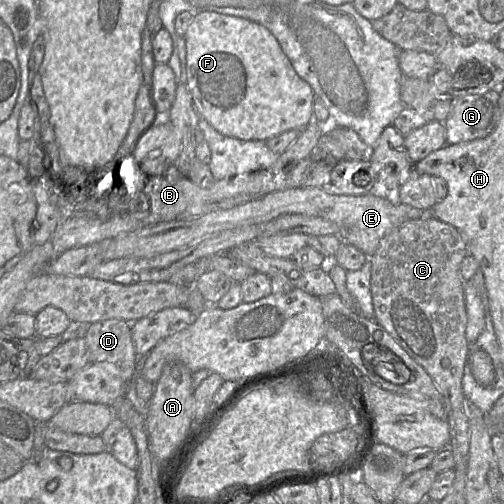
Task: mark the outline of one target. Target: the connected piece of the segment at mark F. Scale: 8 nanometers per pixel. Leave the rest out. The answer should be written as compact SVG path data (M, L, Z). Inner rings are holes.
M204 11L196 14L183 35L186 47L186 75L185 83L191 93L196 111L219 133L240 140L266 141L285 131L304 129L311 120L315 94L311 86L301 79L295 72L289 59L284 54L279 42L264 26L245 18L225 15L213 11Z

